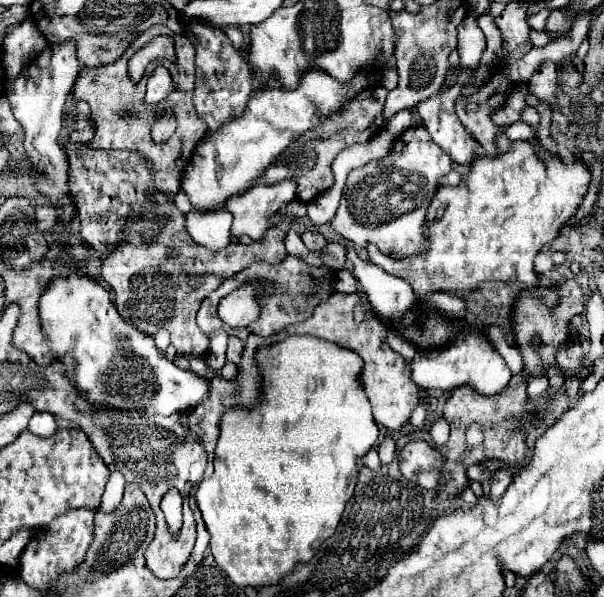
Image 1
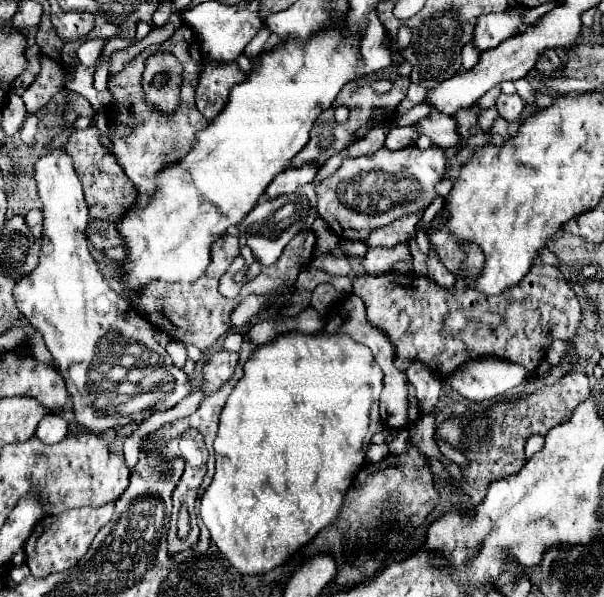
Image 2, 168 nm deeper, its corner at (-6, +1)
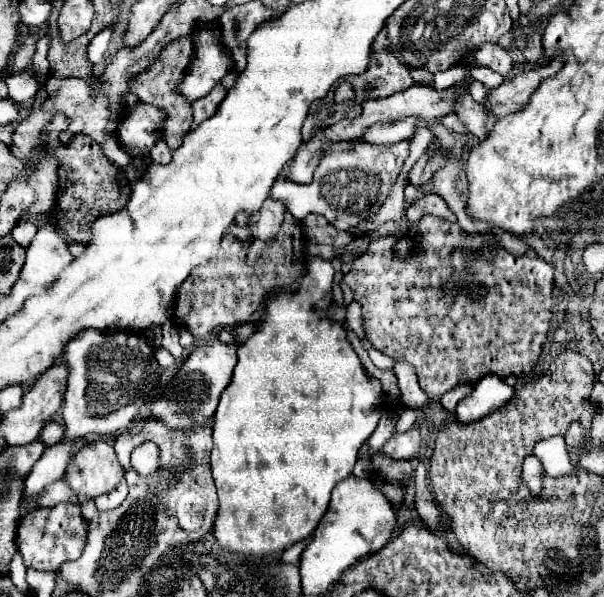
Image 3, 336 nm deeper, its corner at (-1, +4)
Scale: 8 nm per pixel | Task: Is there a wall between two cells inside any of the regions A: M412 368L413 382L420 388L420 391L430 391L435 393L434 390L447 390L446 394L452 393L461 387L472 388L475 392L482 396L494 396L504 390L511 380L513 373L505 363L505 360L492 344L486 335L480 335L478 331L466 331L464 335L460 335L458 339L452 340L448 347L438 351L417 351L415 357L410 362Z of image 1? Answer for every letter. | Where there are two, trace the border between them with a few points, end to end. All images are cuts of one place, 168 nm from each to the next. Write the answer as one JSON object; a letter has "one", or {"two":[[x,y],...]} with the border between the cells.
{"A":"one"}

